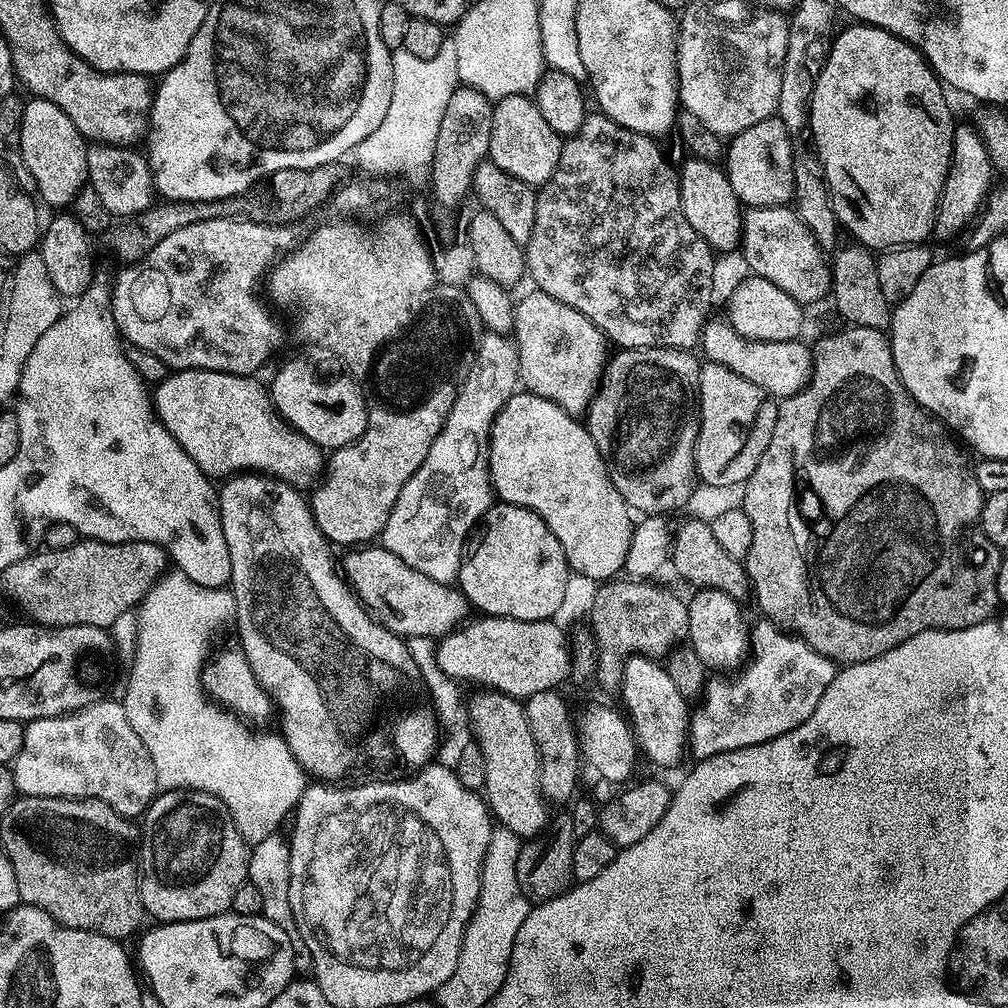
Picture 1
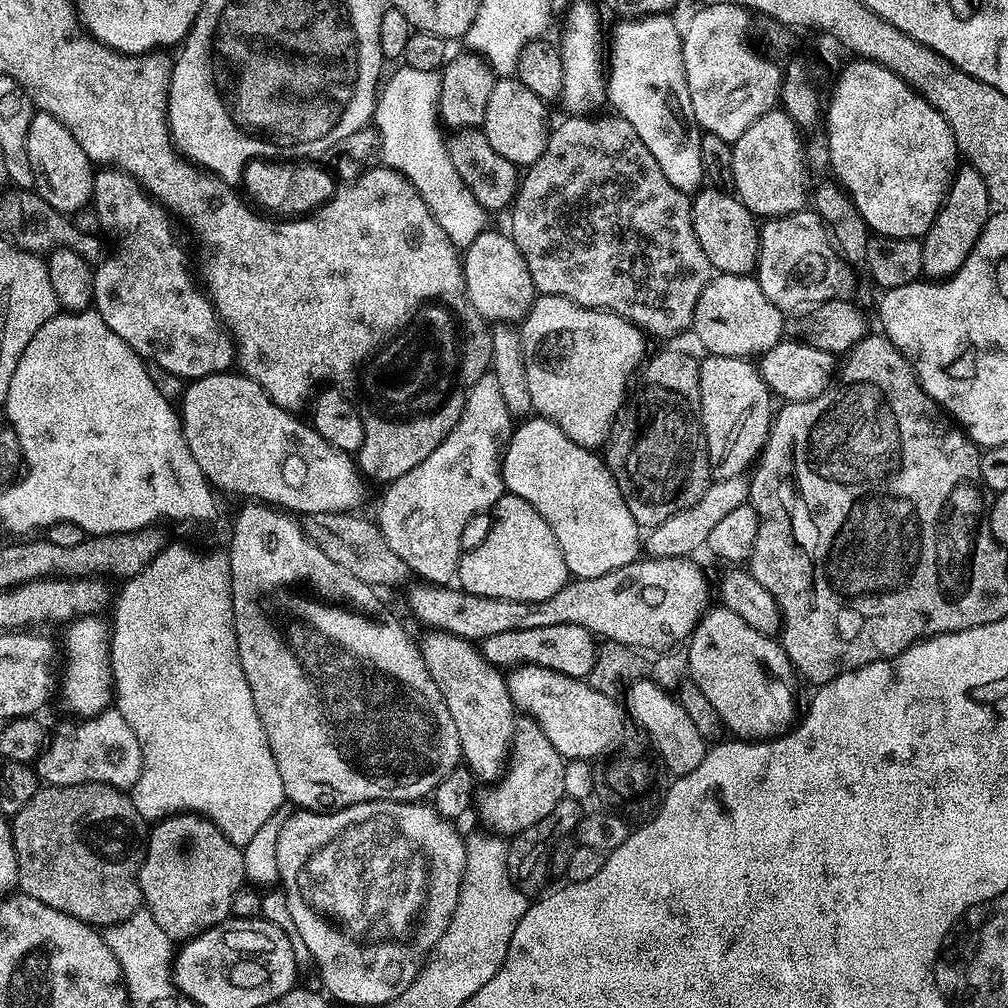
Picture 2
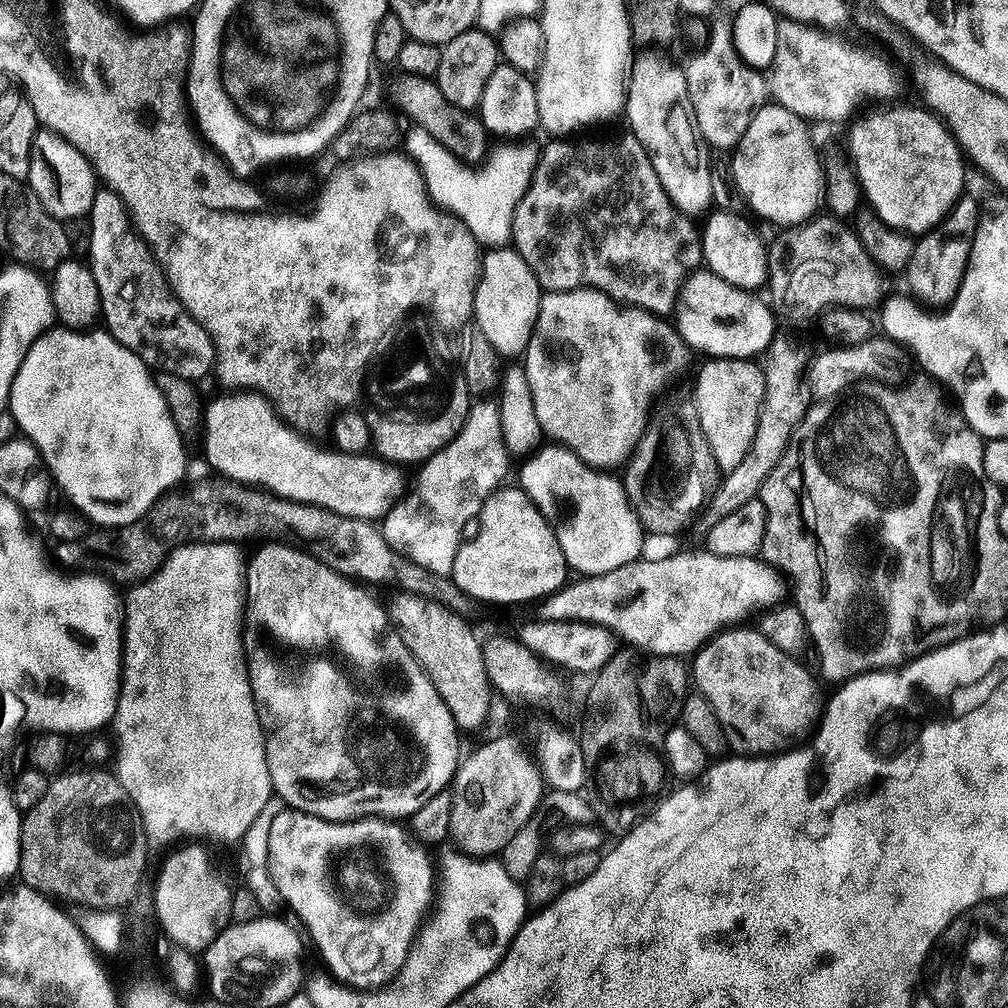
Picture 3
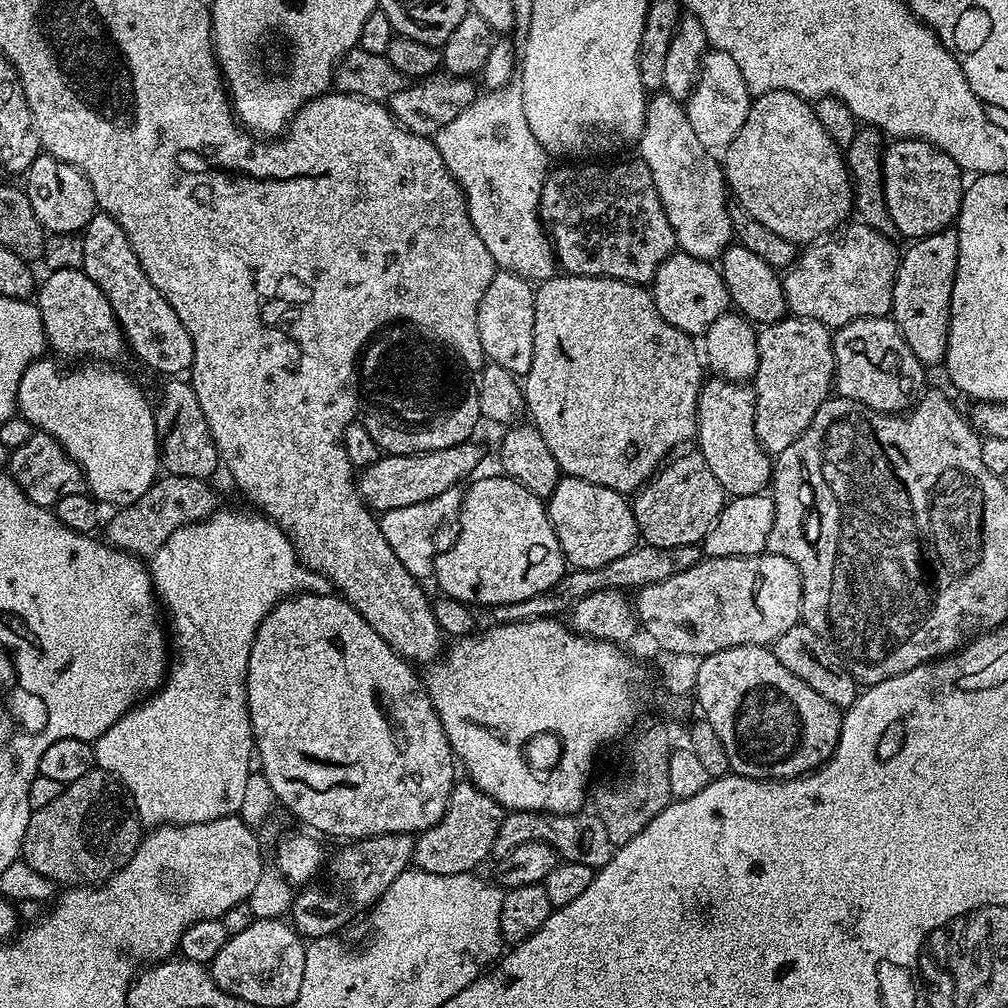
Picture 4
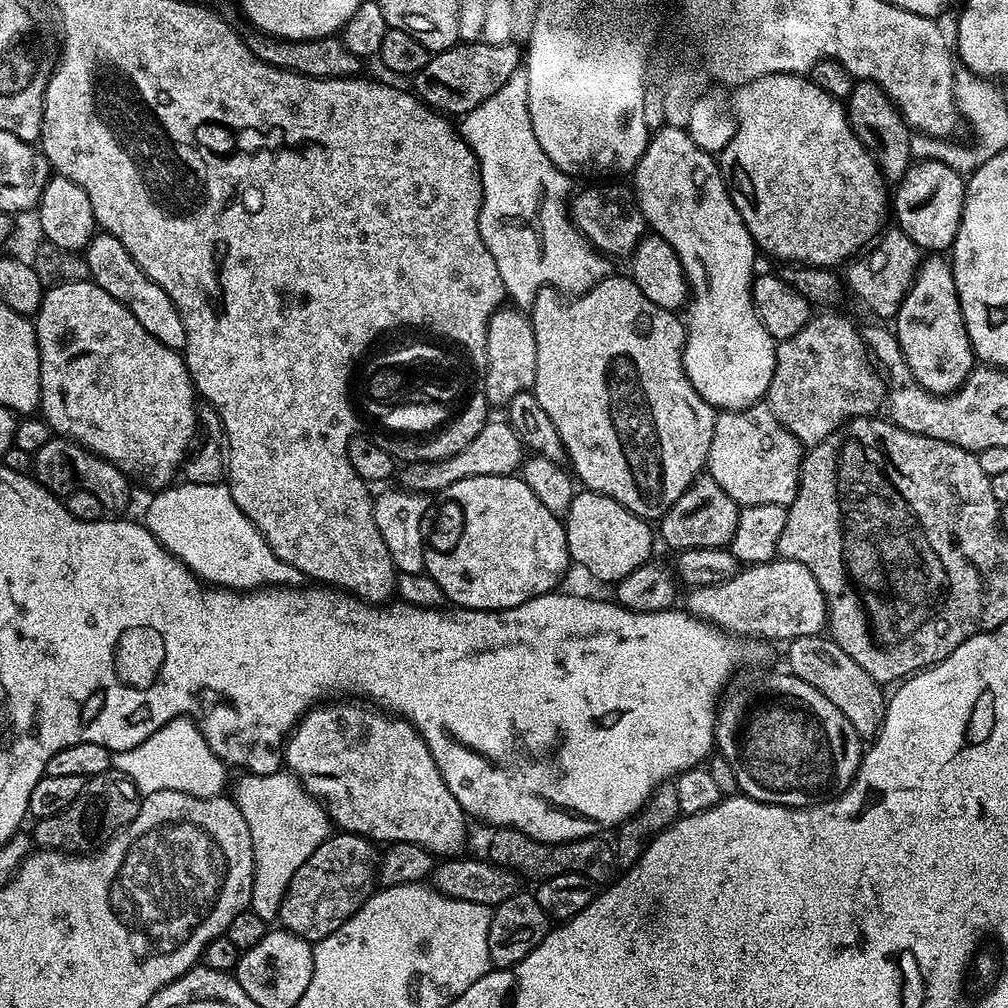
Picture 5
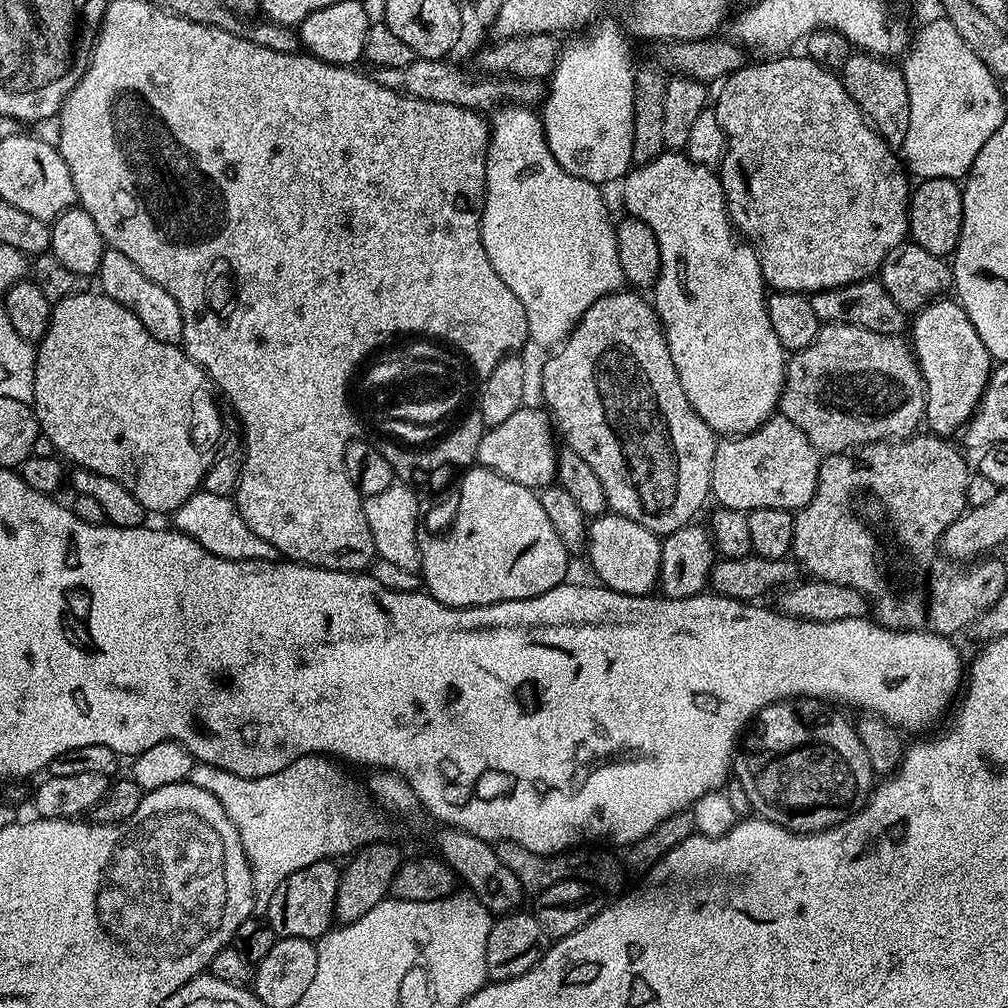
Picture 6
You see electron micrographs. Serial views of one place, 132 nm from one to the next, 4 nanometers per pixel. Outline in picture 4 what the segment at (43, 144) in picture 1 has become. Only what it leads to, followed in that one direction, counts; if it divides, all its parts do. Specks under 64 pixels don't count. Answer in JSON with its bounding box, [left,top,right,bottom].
[26,154,98,233]

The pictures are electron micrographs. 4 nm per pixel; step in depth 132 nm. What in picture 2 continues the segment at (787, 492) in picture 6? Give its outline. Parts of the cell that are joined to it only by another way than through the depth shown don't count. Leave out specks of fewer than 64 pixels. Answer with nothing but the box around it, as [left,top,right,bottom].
[700,354,774,481]

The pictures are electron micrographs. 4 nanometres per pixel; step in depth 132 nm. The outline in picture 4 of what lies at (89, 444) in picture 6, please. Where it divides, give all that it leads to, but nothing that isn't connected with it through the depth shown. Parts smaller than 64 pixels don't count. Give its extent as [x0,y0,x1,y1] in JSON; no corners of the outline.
[38,268,126,362]

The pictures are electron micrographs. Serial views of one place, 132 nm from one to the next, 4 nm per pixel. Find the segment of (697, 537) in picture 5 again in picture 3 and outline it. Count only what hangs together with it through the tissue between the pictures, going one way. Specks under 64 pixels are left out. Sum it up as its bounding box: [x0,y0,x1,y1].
[622,402,718,536]

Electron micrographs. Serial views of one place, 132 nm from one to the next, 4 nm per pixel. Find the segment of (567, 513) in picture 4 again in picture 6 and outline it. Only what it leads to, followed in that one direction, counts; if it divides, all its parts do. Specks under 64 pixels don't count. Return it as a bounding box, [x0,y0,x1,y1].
[586,514,661,596]

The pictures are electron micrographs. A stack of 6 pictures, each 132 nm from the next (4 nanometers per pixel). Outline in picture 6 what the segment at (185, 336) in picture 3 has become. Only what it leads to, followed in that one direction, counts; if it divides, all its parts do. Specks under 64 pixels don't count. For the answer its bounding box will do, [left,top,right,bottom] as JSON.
[98,247,183,345]

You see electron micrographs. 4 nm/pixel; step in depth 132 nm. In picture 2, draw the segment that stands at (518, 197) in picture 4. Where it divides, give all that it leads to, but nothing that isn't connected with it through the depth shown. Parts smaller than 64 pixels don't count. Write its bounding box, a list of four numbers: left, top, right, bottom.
[375,66,486,249]

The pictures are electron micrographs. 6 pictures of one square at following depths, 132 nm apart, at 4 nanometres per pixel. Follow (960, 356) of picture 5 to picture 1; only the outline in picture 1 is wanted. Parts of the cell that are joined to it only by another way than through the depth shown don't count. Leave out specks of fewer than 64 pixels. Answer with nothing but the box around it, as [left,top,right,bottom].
[934,122,994,237]

